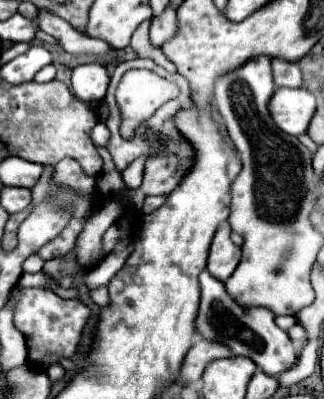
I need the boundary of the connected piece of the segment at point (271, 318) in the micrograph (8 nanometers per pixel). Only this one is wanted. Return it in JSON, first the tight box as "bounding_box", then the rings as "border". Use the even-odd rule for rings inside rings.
{"bounding_box":[195,271,297,377],"border":[[[207,271],[199,275],[199,285],[201,285],[201,301],[199,301],[199,313],[195,319],[195,329],[201,339],[217,341],[229,347],[233,355],[243,355],[253,359],[257,367],[261,367],[267,375],[273,375],[273,377],[291,369],[297,363],[297,351],[289,335],[277,327],[275,315],[269,309],[237,305],[225,291],[225,283],[215,279]]]}

